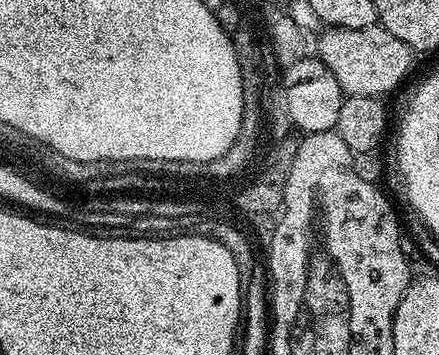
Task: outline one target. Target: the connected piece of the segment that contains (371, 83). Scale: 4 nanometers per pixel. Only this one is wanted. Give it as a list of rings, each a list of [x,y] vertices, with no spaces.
[[[379,23],[361,29],[325,28],[320,35],[320,42],[316,45],[317,51],[315,50],[318,59],[332,72],[340,90],[349,97],[383,98],[384,93],[398,88],[403,83],[404,76],[412,69],[413,49],[406,43],[402,43],[402,39],[398,39],[398,35],[390,35],[390,31],[386,31]]]

